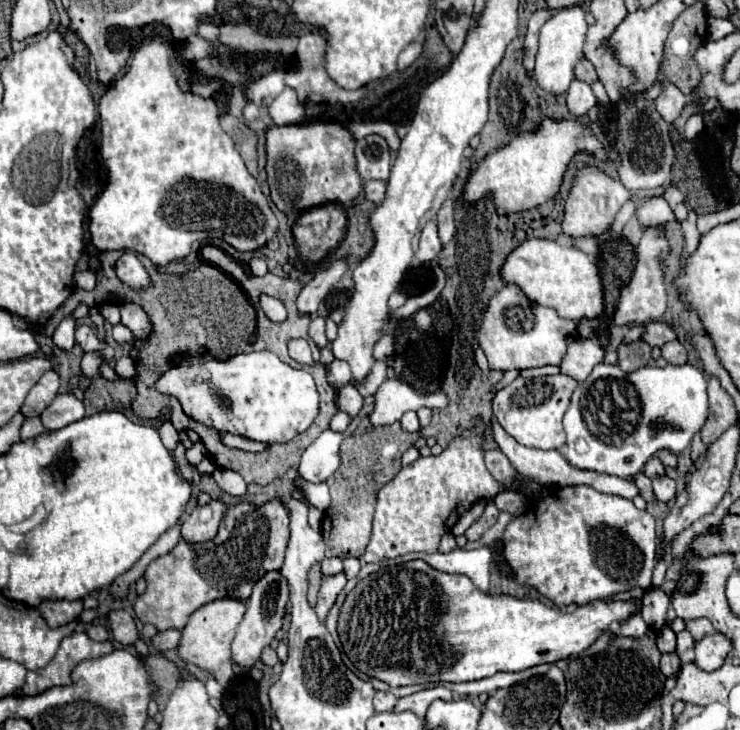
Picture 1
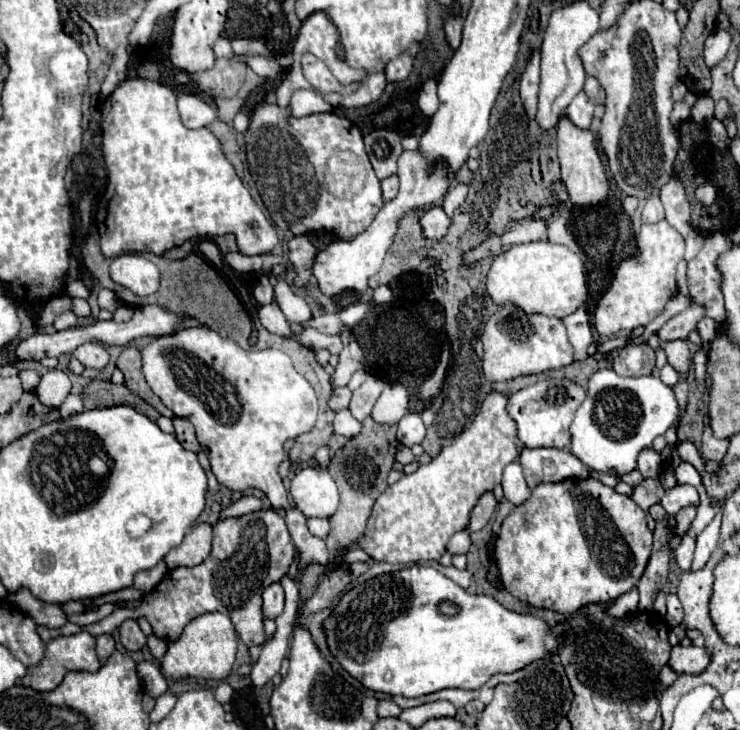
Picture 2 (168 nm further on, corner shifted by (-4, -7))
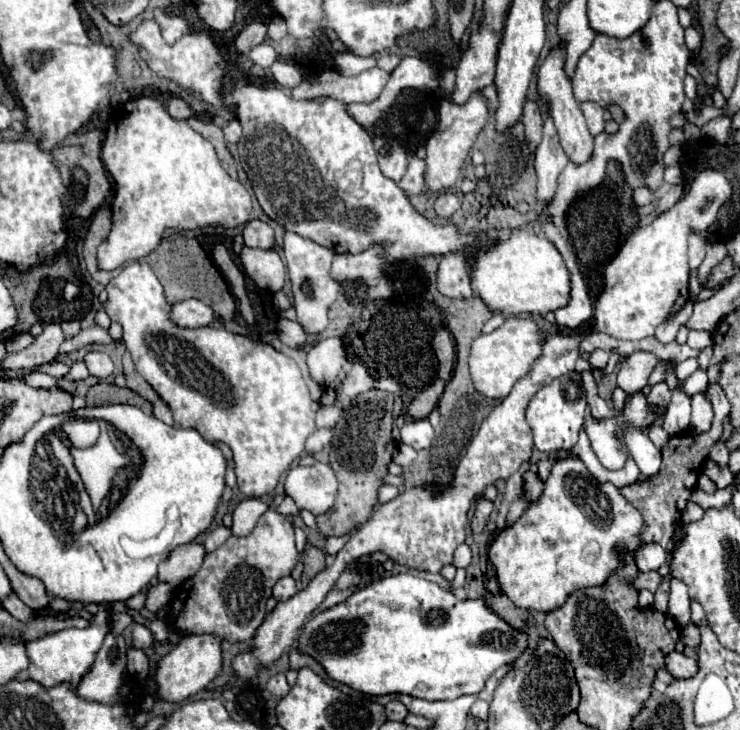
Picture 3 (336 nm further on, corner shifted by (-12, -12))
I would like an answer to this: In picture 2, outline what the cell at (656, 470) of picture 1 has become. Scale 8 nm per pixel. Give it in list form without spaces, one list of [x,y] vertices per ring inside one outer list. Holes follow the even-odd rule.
[[[642,449],[640,455],[638,455],[636,469],[644,477],[658,477],[658,473],[660,473],[660,453],[656,453],[654,449]]]

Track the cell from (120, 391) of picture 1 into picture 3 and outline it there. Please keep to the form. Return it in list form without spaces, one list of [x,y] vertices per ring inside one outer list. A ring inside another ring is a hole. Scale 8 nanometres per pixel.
[[[98,382],[96,386],[92,386],[86,394],[88,406],[104,406],[104,404],[132,404],[142,408],[144,412],[152,414],[152,404],[140,396],[136,396],[132,390],[128,388],[118,388],[116,384],[106,384],[106,382]]]

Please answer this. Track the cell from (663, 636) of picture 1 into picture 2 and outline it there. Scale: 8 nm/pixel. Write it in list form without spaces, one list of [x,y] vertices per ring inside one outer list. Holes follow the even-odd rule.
[[[676,645],[670,651],[668,665],[676,673],[700,673],[708,665],[708,659],[710,659],[710,655],[706,653],[704,647],[696,647],[696,645],[682,647],[682,645]]]

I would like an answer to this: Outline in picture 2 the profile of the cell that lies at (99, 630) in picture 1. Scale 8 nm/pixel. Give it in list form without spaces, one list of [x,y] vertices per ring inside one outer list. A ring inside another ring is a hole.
[[[112,635],[96,637],[96,653],[100,661],[106,661],[114,653],[114,637]]]

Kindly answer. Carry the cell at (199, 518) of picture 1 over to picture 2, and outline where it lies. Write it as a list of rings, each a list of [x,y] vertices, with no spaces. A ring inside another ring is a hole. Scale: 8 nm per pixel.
[[[206,523],[194,525],[184,541],[168,551],[164,557],[168,571],[176,567],[194,567],[200,565],[208,555],[210,555],[210,543],[212,543],[212,527]]]

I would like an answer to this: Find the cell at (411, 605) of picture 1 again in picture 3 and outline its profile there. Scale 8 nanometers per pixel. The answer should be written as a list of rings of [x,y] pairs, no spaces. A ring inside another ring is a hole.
[[[412,574],[388,576],[388,578],[382,578],[382,580],[374,582],[374,584],[370,584],[368,588],[356,590],[346,602],[342,602],[342,604],[338,604],[338,606],[334,606],[334,608],[330,608],[326,612],[320,612],[312,620],[308,620],[306,626],[300,630],[300,636],[298,636],[300,652],[314,656],[326,668],[326,672],[328,672],[328,676],[332,680],[344,682],[350,688],[360,690],[360,692],[370,694],[370,696],[408,694],[408,696],[422,698],[422,700],[452,700],[452,698],[458,698],[458,696],[464,696],[464,694],[482,692],[484,686],[486,686],[486,680],[492,676],[492,672],[496,672],[502,666],[512,664],[526,650],[526,646],[528,646],[528,634],[520,632],[520,630],[514,630],[506,620],[496,616],[496,612],[492,612],[492,608],[488,608],[488,604],[484,600],[458,600],[452,590],[446,590],[446,588],[438,586],[436,582],[428,582],[428,580],[412,576]]]

